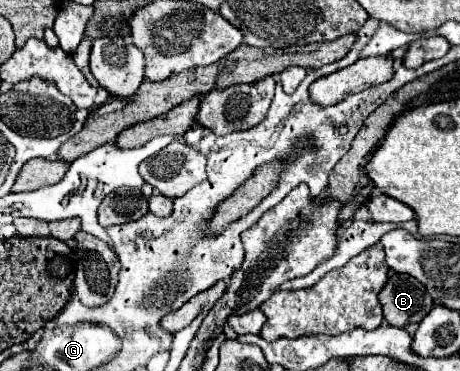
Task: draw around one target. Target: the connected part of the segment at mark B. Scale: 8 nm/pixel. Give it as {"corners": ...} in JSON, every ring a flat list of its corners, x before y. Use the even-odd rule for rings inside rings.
{"corners":[[401,273,389,275,387,285,379,293,379,301,383,305,385,321,393,327,419,323,433,307,425,287,417,279]]}

